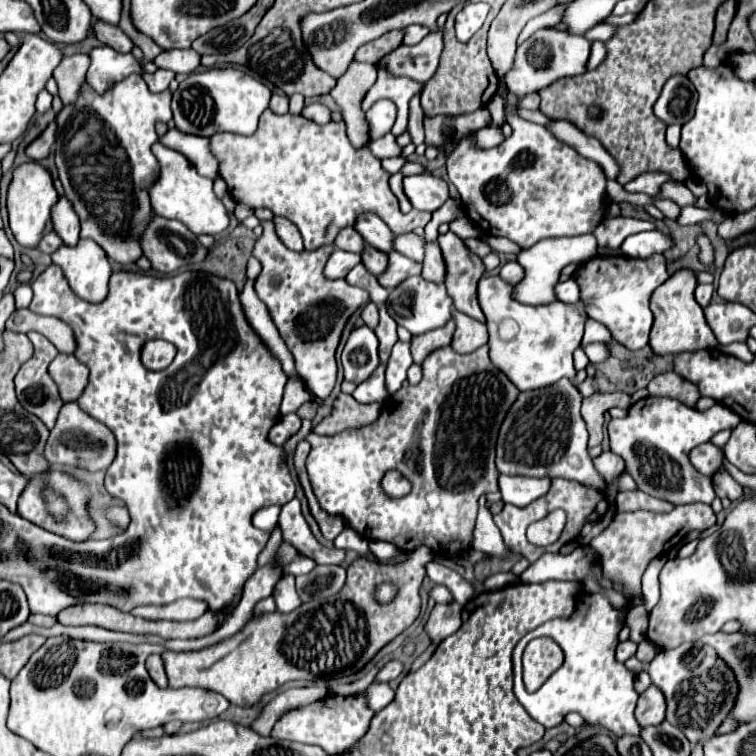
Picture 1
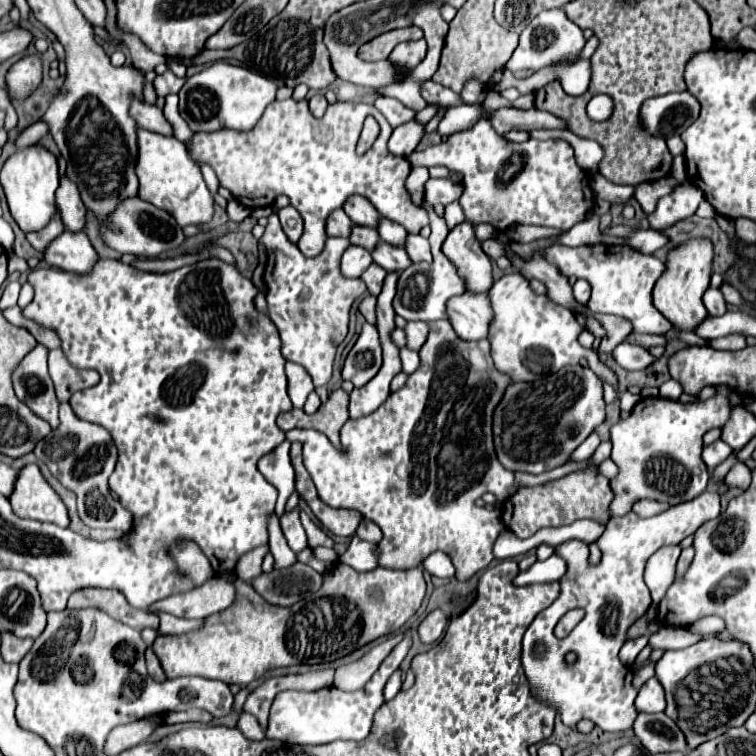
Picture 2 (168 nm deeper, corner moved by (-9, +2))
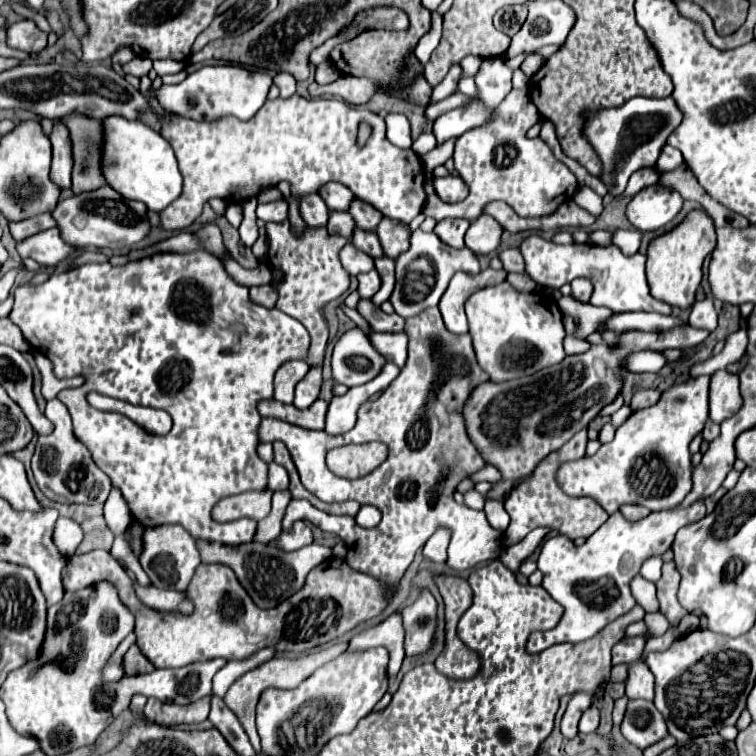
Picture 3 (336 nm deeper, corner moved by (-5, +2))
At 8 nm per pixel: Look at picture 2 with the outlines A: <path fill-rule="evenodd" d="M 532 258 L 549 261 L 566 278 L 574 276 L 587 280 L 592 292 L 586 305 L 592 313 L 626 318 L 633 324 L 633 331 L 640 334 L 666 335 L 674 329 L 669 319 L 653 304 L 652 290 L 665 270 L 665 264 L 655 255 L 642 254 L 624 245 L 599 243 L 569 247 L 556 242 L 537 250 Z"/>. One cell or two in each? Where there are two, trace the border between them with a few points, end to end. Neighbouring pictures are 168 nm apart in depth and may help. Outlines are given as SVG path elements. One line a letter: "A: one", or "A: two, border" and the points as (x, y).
A: one

